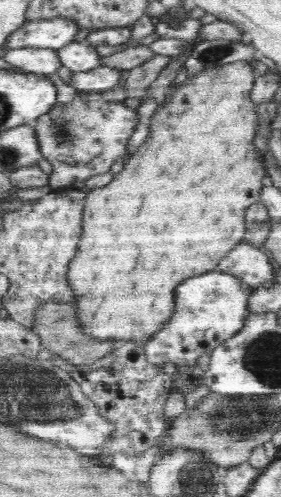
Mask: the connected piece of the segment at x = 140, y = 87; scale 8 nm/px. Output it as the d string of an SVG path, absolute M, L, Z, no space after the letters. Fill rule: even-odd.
M156 54L150 61L146 61L138 67L129 69L125 82L124 93L126 97L142 98L147 87L160 75L160 72L170 63L170 55Z

